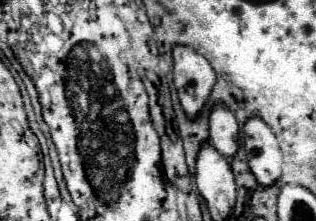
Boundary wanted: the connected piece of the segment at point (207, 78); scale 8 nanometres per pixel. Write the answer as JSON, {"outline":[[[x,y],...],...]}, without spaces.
{"outline":[[[177,45],[173,49],[173,59],[175,59],[173,83],[177,87],[179,103],[185,111],[185,115],[191,121],[195,121],[199,117],[199,111],[207,103],[217,77],[213,73],[209,61],[205,61],[205,57],[193,53],[193,49],[189,49],[189,47]]]}

